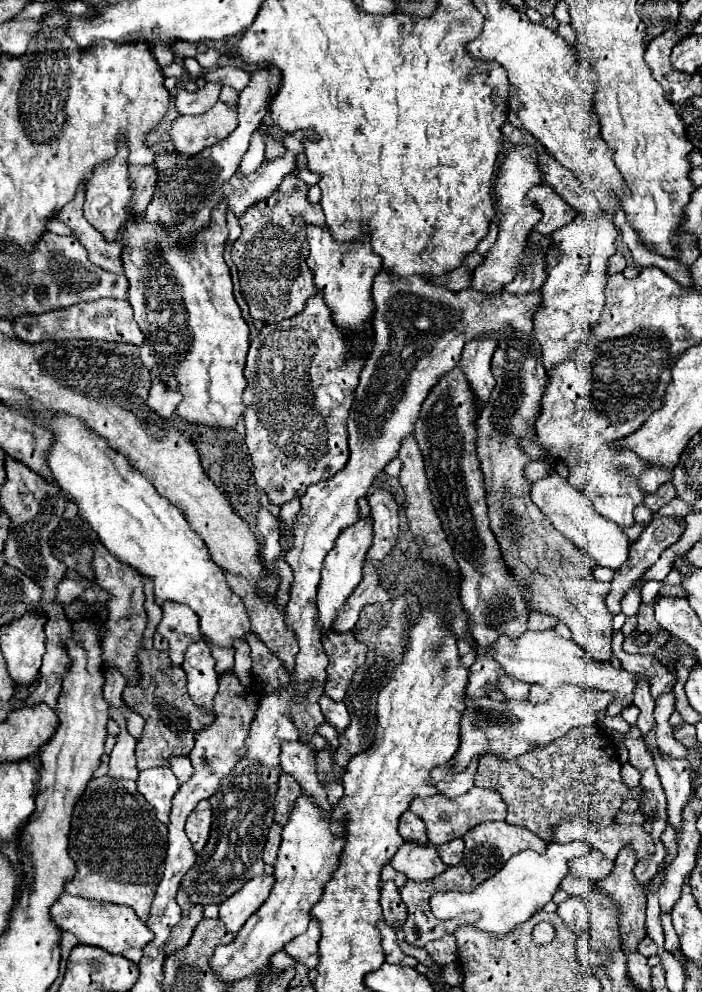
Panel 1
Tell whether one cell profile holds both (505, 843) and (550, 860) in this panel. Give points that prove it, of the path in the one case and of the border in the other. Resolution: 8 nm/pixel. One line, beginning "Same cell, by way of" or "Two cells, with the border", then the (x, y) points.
Two cells, with the border (474, 884), (479, 884), (490, 876), (494, 876), (518, 852), (532, 849), (536, 852), (544, 853), (549, 843)

